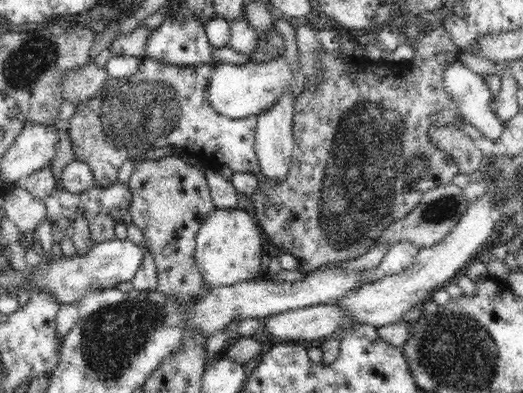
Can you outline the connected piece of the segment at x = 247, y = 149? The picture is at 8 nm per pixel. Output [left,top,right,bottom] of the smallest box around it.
[67,57,261,188]

